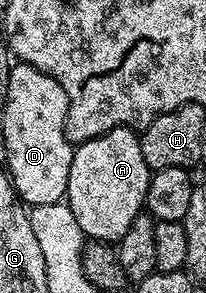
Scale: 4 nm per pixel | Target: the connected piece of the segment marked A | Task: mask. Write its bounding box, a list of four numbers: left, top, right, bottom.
[65,127,153,243]

